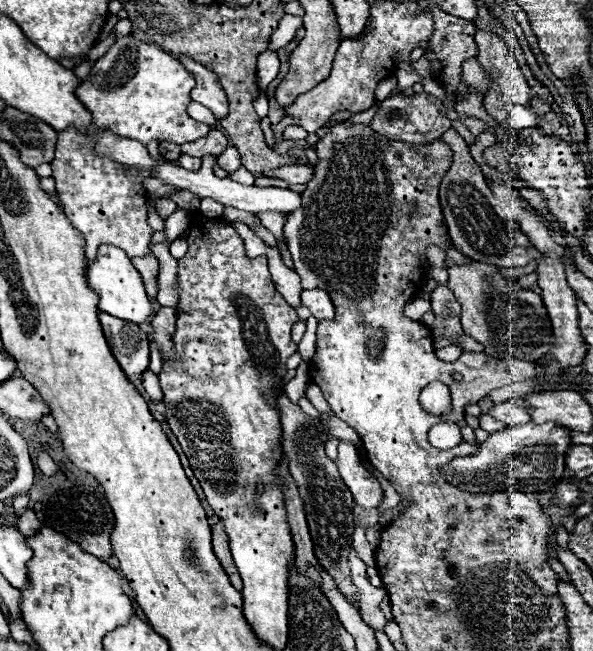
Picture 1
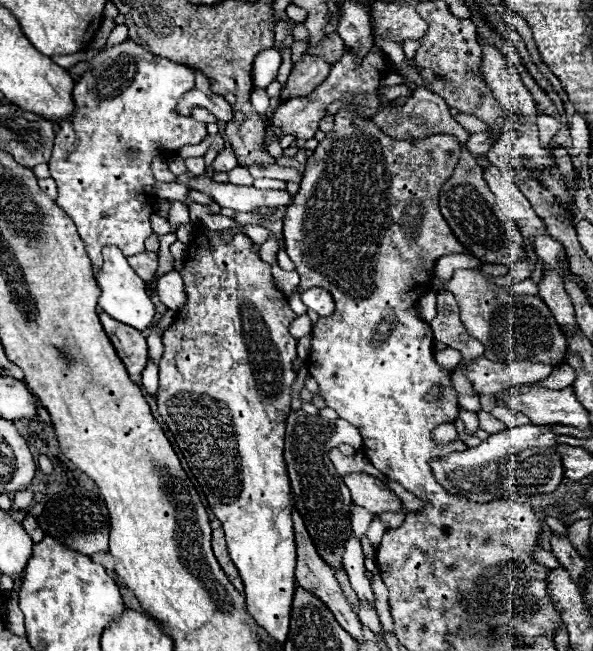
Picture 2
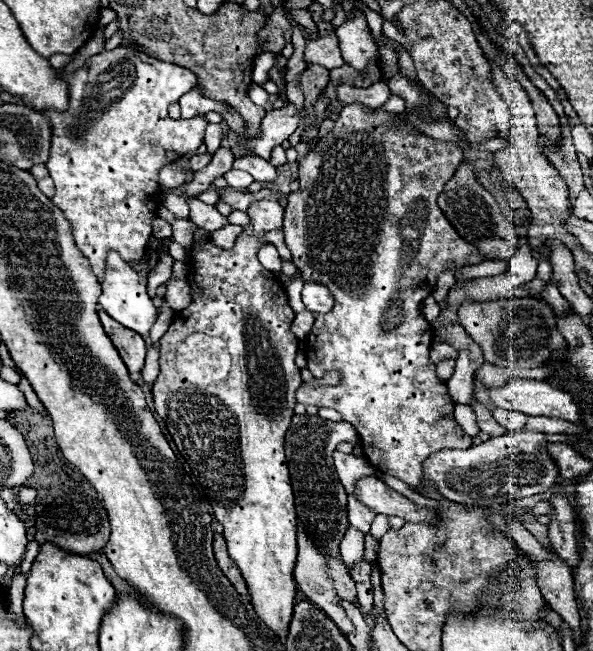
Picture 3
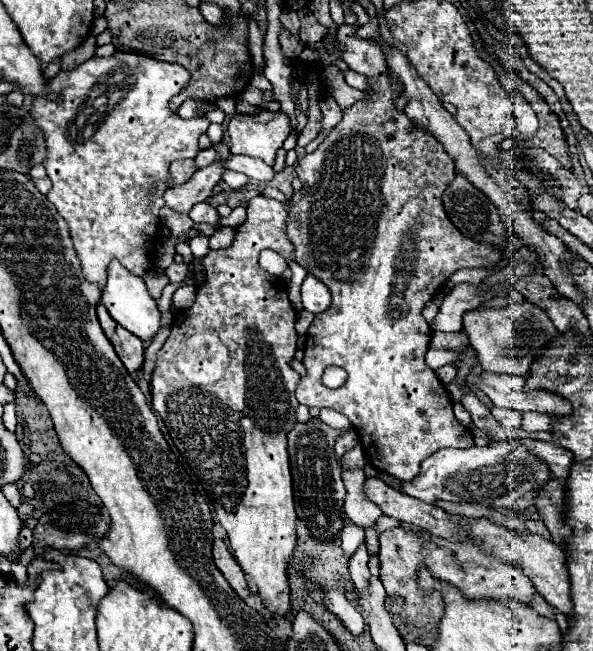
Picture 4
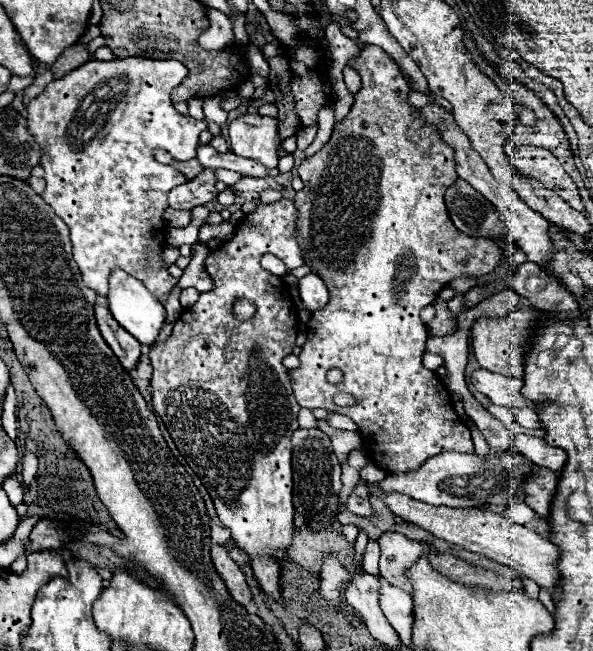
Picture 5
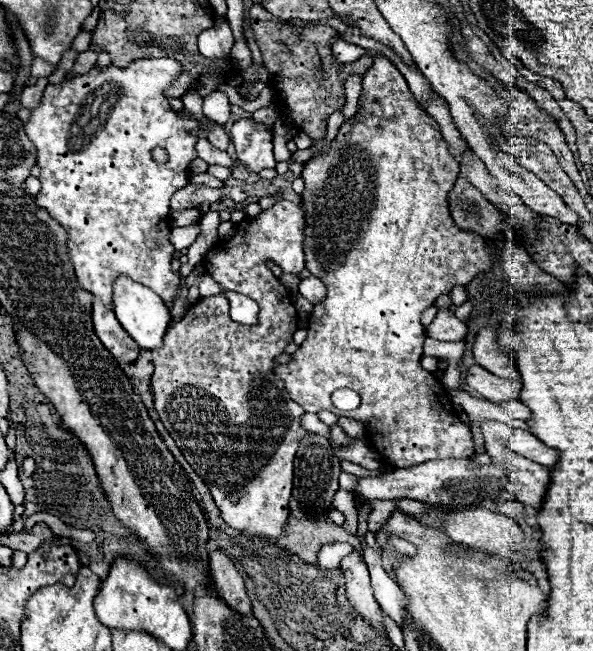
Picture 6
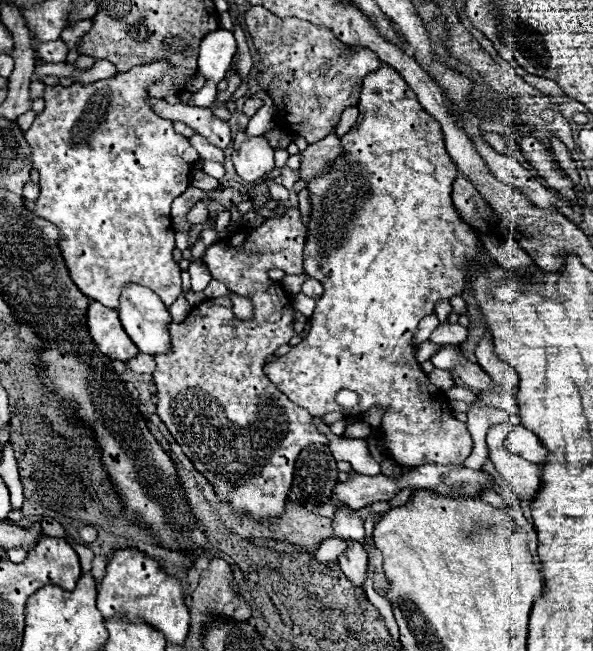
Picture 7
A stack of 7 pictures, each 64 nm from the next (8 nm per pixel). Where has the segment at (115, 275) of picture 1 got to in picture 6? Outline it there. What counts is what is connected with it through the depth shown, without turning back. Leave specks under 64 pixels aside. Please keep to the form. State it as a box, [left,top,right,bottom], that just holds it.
[114,278,170,350]

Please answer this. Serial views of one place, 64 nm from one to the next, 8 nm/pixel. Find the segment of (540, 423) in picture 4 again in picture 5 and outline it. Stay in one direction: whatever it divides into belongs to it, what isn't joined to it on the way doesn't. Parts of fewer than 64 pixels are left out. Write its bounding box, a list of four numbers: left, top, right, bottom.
[510,408,542,430]

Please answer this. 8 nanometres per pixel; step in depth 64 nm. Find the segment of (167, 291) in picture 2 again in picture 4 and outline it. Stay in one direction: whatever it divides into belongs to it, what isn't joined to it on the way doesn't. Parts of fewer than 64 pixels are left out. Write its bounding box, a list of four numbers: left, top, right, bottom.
[172,286,196,310]

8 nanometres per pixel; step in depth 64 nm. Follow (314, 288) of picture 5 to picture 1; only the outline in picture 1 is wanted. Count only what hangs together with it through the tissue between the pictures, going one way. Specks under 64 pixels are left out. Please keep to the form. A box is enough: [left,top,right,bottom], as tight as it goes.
[302,290,334,320]

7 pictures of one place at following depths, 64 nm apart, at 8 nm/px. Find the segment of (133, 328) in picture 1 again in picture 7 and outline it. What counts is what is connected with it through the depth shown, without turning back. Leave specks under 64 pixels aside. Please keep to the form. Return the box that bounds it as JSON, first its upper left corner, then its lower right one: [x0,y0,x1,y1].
[88,302,138,362]

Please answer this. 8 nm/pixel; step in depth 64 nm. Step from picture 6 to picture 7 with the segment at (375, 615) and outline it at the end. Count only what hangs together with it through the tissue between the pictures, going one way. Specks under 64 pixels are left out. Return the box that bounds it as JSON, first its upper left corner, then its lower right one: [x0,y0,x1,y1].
[338,538,368,588]

